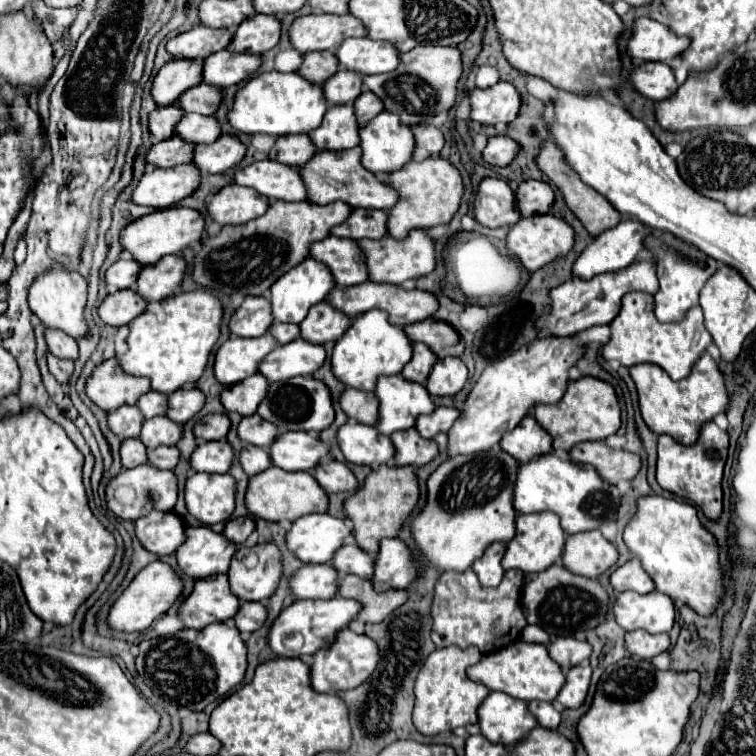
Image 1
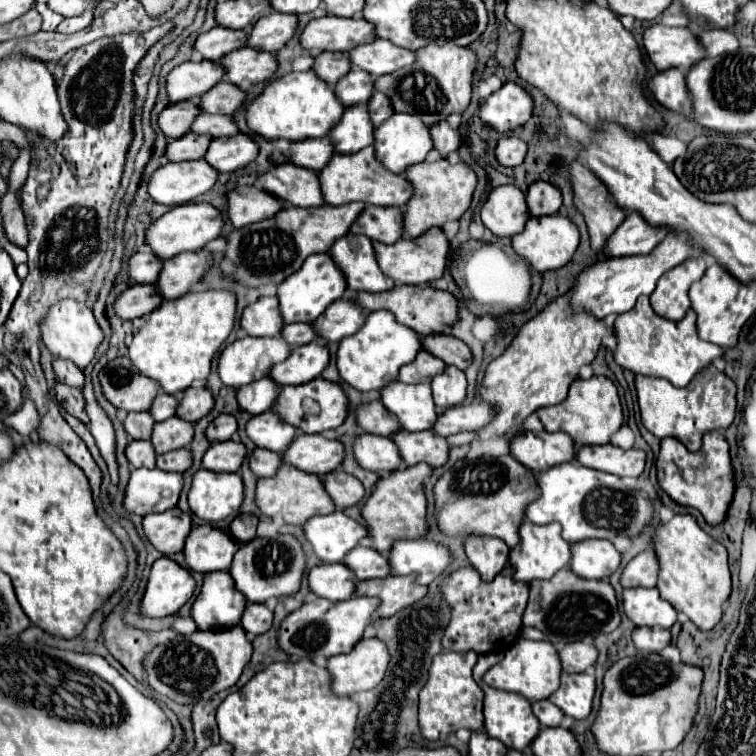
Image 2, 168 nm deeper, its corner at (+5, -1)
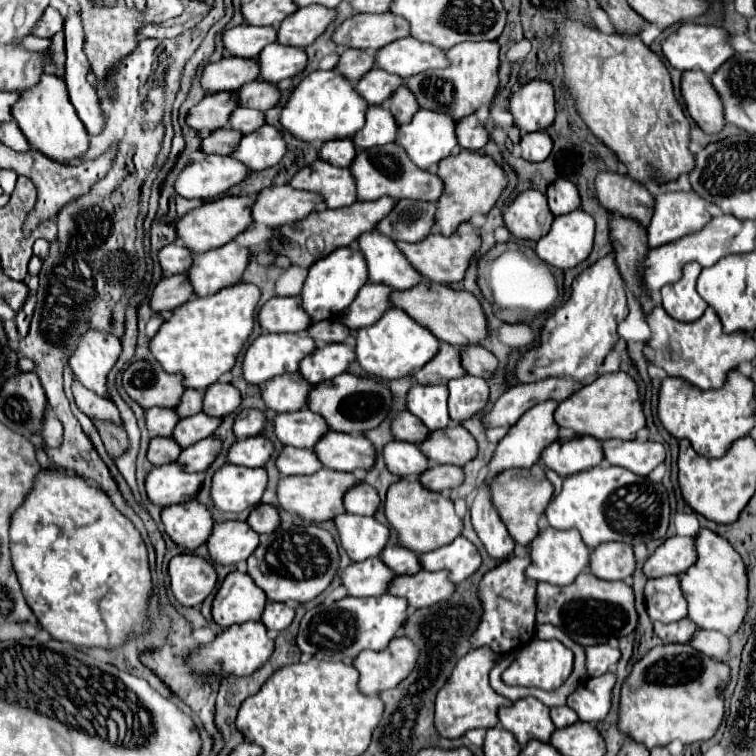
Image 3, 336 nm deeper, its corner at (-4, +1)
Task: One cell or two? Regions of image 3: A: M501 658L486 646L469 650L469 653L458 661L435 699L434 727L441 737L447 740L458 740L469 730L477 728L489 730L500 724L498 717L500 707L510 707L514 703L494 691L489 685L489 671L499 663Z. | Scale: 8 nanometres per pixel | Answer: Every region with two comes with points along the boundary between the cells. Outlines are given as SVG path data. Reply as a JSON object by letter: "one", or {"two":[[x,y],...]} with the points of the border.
{"A":"one"}

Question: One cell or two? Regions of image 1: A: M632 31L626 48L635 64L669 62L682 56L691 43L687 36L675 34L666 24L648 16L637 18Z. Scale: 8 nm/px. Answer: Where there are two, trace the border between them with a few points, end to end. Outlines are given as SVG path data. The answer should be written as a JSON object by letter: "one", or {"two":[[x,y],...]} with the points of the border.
{"A":"one"}

